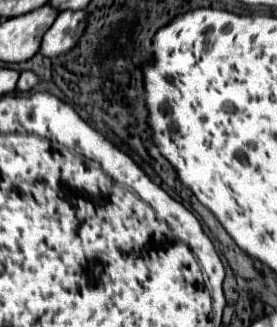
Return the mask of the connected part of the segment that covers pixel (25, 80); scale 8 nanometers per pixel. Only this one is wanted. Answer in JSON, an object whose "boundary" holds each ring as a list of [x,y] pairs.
{"boundary":[[[23,70],[23,72],[21,72],[21,78],[19,78],[19,82],[17,82],[17,88],[19,88],[21,92],[29,92],[37,82],[39,82],[39,76],[37,76],[33,70]]]}

